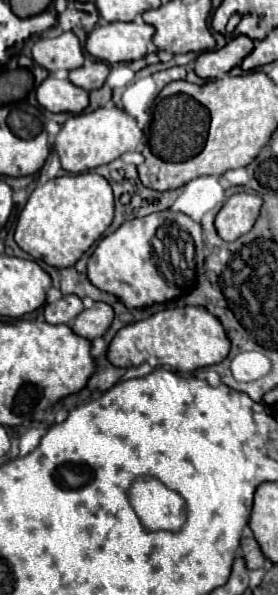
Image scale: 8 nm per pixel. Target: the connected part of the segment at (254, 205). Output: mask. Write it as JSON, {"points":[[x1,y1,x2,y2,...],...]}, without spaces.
{"points":[[232,194,226,204,222,206,222,210,216,216,216,230,218,234,226,240,232,242,236,238,240,238,242,234,246,234,262,208,262,198,256,194]]}

